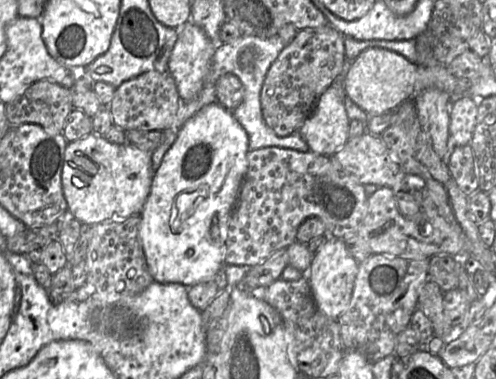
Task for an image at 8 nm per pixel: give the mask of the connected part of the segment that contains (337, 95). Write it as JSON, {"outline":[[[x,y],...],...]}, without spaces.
{"outline":[[[342,78],[334,81],[319,98],[314,110],[299,128],[298,133],[308,144],[309,150],[324,156],[333,156],[348,141],[349,123],[345,109],[346,93]]]}

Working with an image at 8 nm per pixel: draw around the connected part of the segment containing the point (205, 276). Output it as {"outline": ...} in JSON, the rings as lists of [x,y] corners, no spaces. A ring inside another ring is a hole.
{"outline":[[[218,102],[202,107],[196,112],[178,131],[176,140],[165,153],[158,170],[155,171],[152,187],[149,196],[140,213],[141,224],[139,236],[145,254],[147,266],[154,282],[161,284],[178,283],[186,287],[191,287],[199,283],[205,283],[217,278],[223,271],[225,263],[225,245],[228,234],[228,225],[231,213],[237,203],[239,191],[248,169],[247,154],[249,152],[249,138],[244,128],[239,124],[233,113],[221,106]],[[212,225],[217,225],[219,229],[219,239],[211,240],[210,232]]]}

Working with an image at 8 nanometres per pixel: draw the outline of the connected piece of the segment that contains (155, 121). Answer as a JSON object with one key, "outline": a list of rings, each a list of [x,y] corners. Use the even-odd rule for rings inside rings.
{"outline":[[[149,71],[137,77],[124,81],[116,88],[113,99],[109,104],[113,125],[123,131],[164,131],[175,118],[181,105],[181,98],[169,71]]]}

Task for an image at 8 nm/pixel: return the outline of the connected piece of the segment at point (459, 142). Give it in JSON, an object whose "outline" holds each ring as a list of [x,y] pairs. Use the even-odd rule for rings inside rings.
{"outline":[[[465,95],[456,102],[451,103],[450,97],[450,124],[449,133],[456,146],[469,145],[472,141],[474,130],[477,124],[478,102],[474,97]]]}

